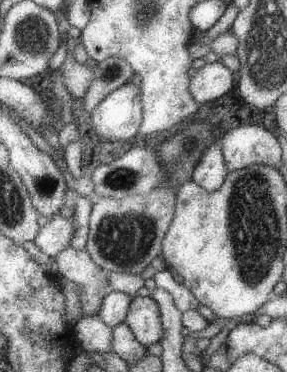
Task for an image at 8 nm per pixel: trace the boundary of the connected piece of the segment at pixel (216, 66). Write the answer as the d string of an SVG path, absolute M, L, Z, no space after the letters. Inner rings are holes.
M218 59L204 63L190 79L189 93L195 101L206 103L224 96L234 86L230 70Z

